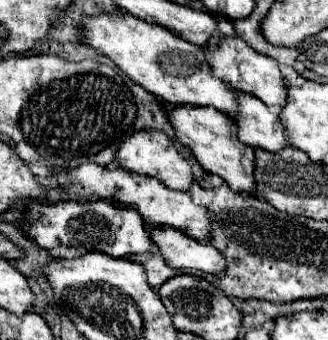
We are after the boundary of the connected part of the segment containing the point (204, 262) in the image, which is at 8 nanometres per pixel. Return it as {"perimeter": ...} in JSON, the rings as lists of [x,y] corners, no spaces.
{"perimeter":[[[173,227],[153,229],[151,239],[167,267],[175,271],[195,269],[203,273],[221,273],[225,269],[225,259],[221,259],[221,253],[215,247],[201,245],[181,231],[175,231]]]}

